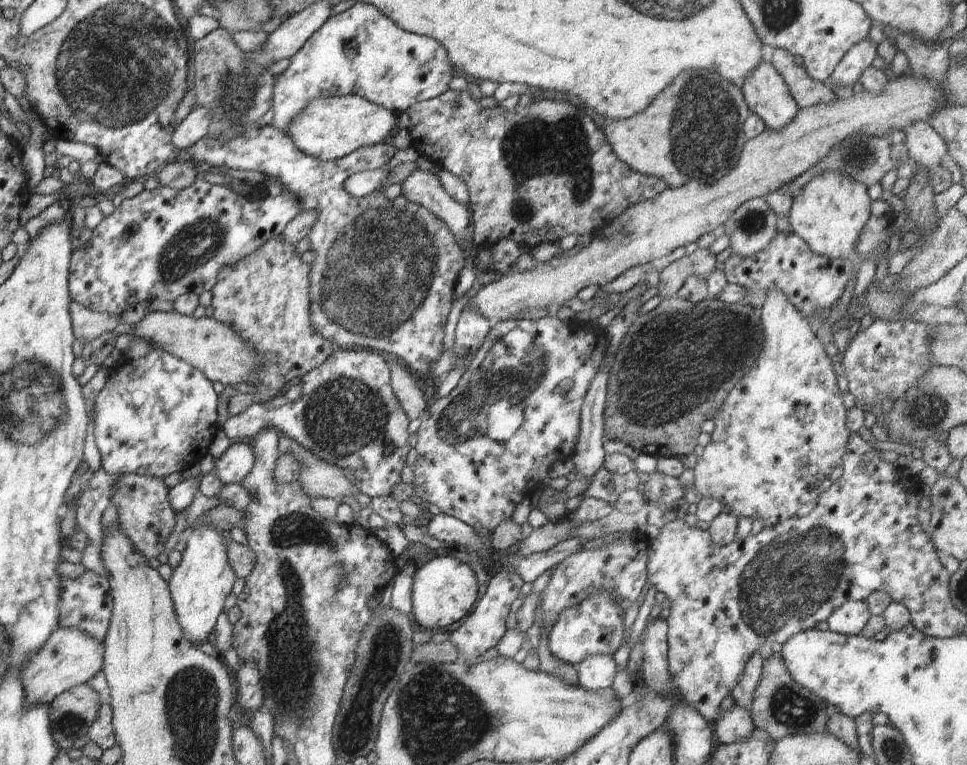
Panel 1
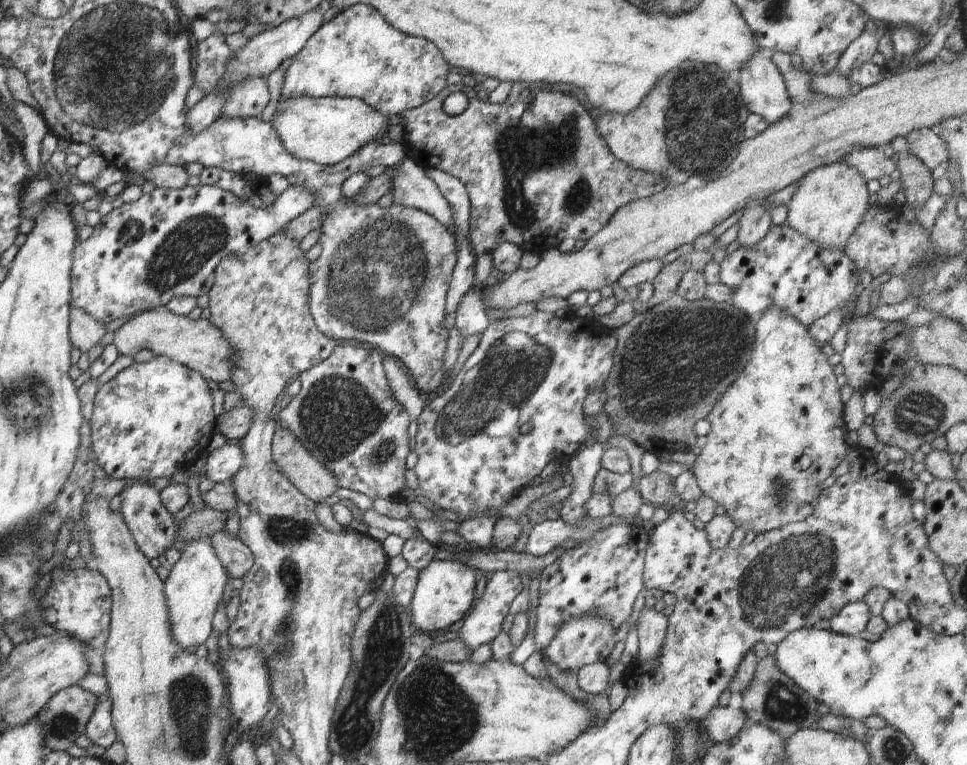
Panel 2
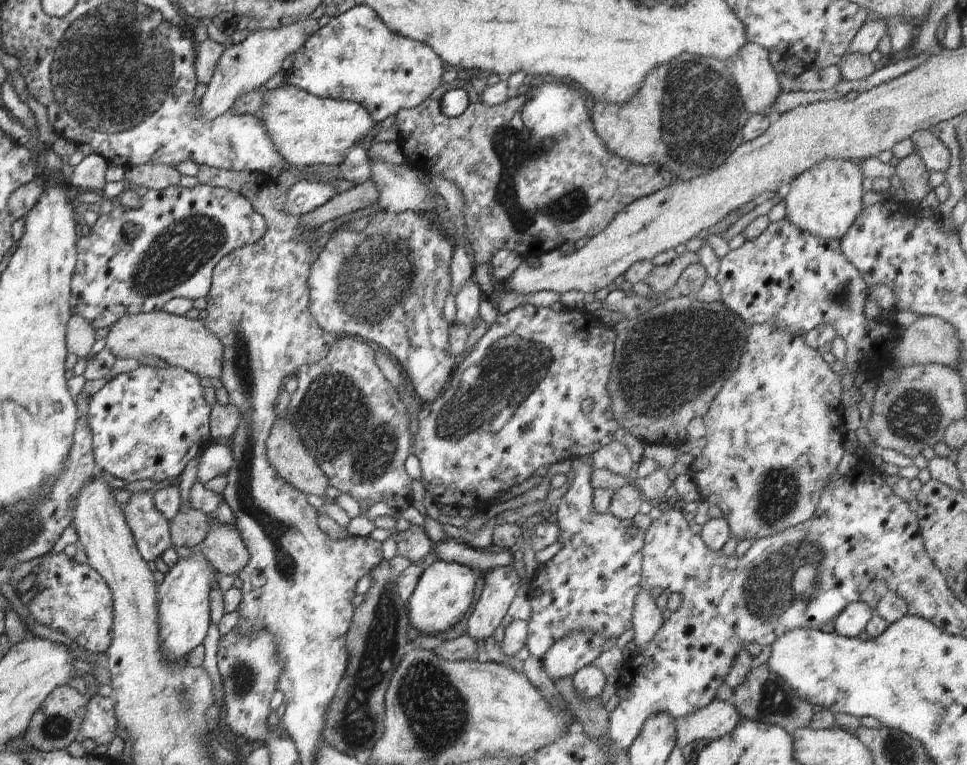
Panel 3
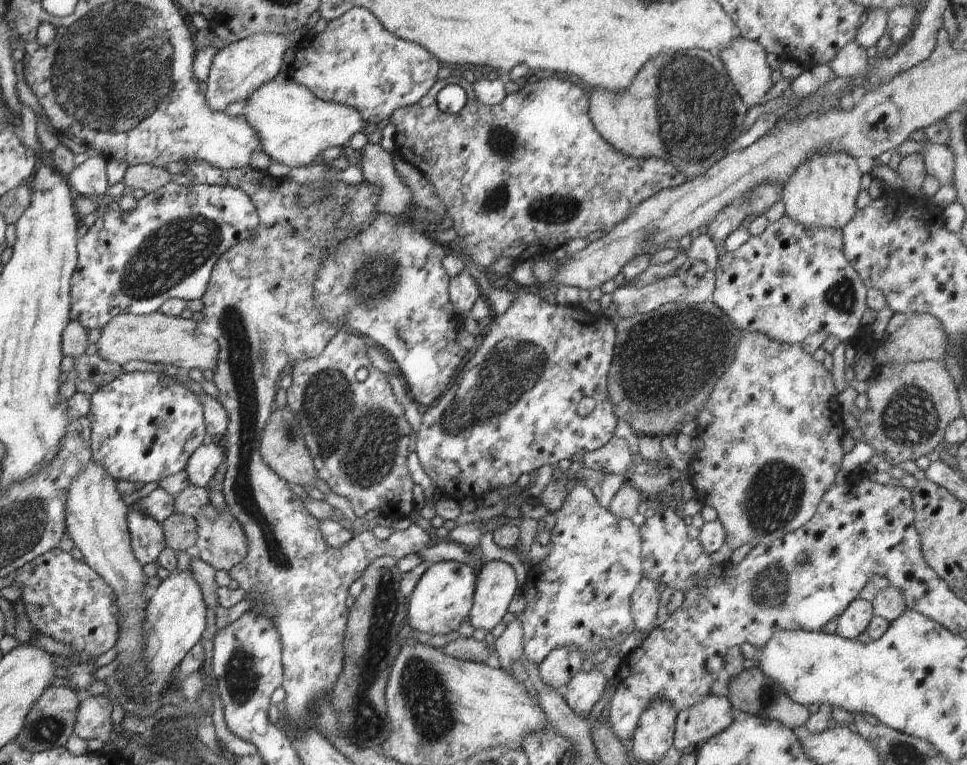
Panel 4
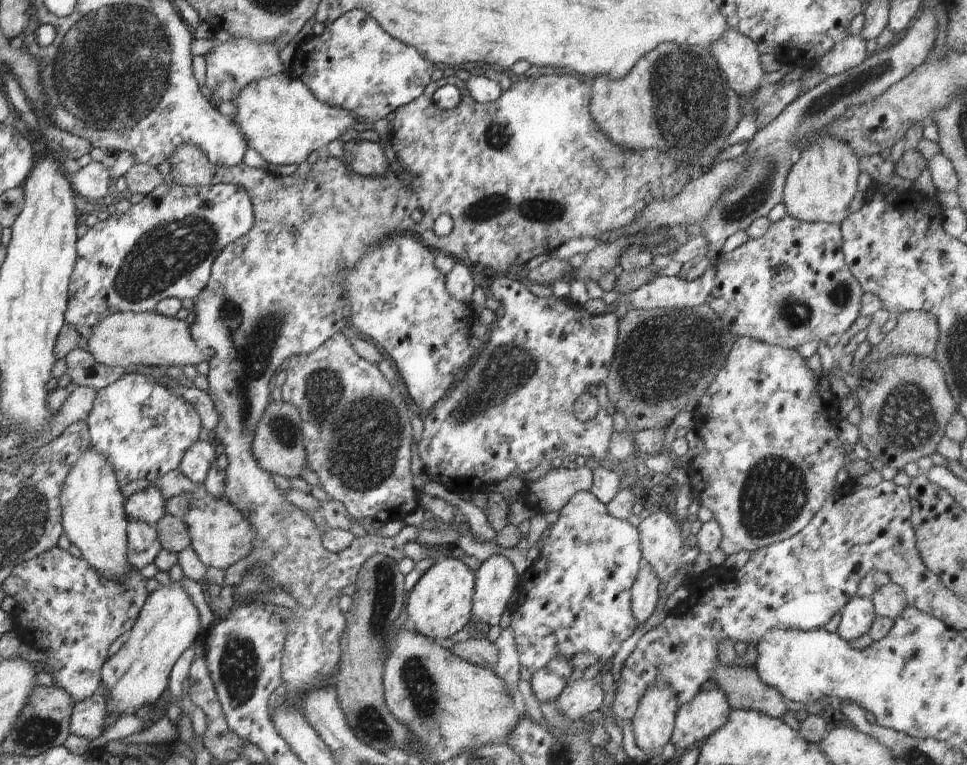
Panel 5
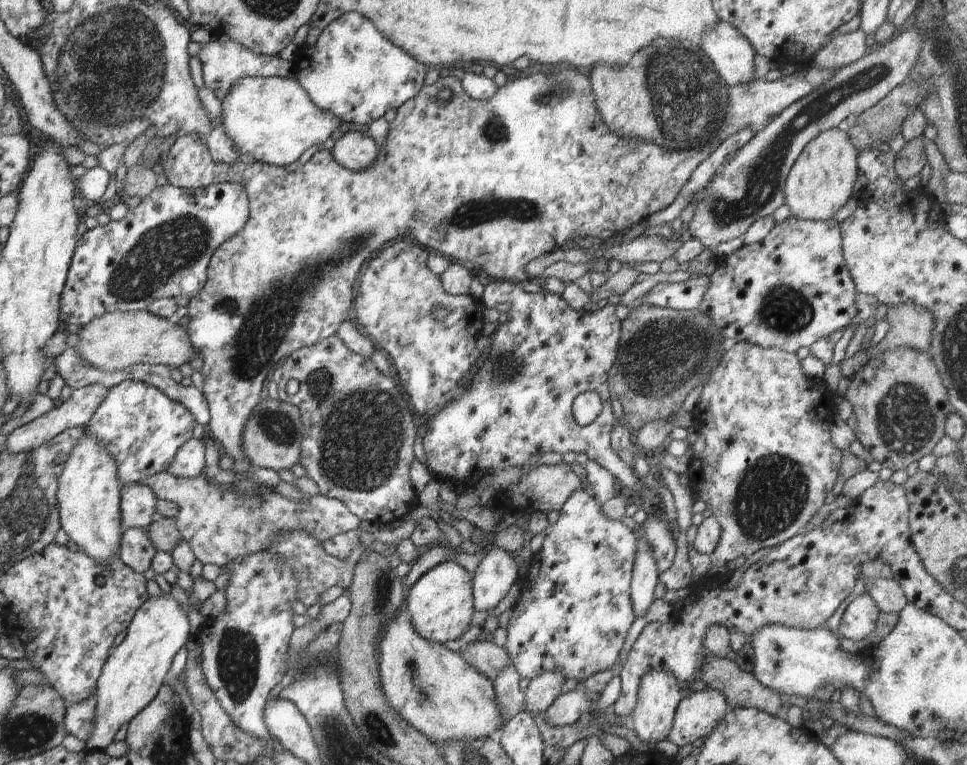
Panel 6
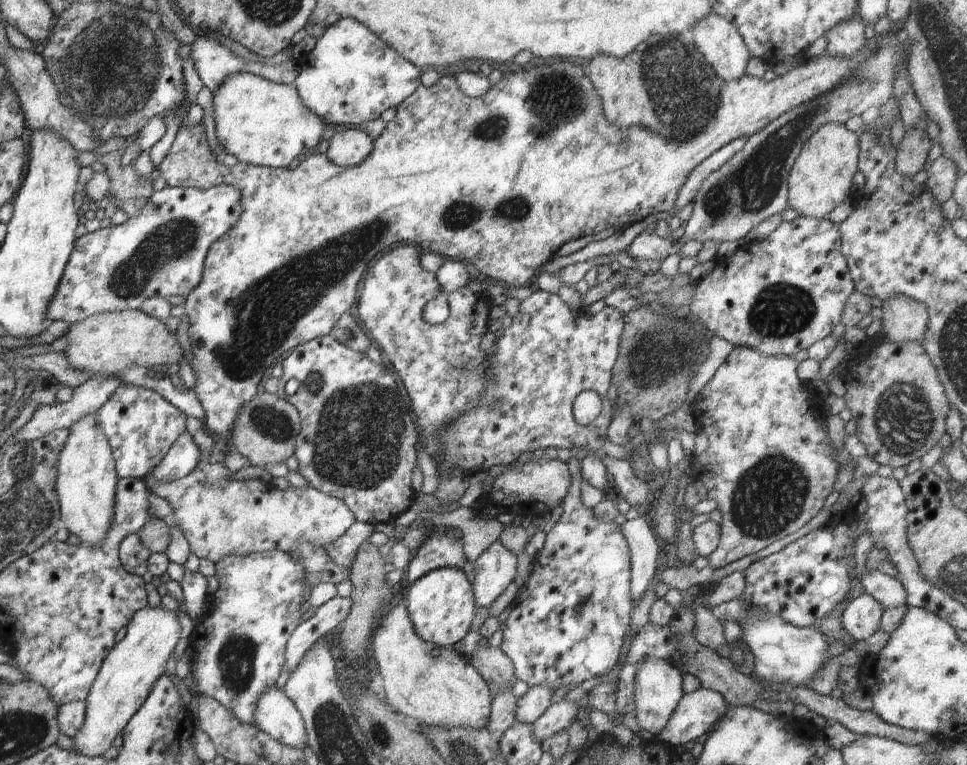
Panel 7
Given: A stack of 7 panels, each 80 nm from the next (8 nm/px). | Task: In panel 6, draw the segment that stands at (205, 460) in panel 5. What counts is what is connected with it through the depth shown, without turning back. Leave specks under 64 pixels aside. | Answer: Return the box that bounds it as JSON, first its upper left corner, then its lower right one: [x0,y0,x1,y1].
[165,437,206,478]

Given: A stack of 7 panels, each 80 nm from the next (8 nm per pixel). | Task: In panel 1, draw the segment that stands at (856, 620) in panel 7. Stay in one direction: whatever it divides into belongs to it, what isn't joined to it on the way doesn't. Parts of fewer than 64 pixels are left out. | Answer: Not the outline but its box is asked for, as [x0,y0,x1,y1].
[827,601,871,636]

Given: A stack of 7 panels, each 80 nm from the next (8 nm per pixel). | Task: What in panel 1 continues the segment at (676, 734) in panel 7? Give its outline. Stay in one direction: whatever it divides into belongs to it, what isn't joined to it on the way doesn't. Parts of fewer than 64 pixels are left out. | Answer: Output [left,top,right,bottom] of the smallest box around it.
[711,705,755,745]

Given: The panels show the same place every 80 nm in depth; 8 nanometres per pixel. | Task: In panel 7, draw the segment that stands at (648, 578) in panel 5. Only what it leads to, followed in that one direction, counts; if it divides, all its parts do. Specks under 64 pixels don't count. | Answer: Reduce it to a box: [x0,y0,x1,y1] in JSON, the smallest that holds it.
[620,517,662,599]

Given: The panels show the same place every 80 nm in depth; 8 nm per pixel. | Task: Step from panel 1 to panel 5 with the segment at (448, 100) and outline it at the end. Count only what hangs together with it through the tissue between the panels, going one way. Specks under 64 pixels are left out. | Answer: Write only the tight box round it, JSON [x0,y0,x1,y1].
[167,72,695,704]

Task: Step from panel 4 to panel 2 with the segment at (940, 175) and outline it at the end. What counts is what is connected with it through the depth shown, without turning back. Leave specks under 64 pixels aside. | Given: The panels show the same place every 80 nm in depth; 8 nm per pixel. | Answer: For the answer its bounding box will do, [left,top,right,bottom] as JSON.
[905,127,950,170]

